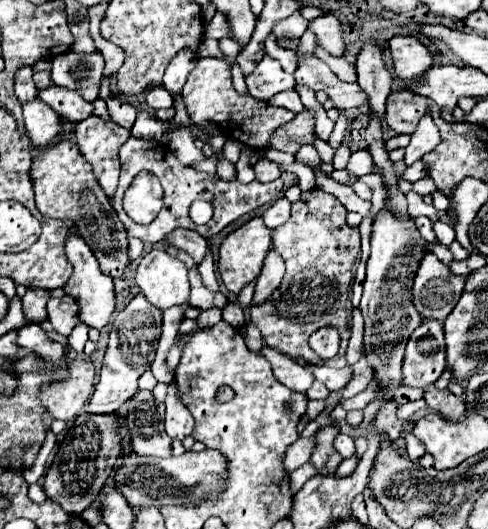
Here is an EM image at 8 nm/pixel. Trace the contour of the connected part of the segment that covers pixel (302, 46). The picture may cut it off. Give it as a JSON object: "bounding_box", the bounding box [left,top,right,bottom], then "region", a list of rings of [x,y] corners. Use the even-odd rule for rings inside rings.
{"bounding_box":[299,29,316,55],"region":[[[307,29],[306,32],[300,37],[299,51],[307,55],[314,55],[314,48],[316,47],[315,35]]]}

